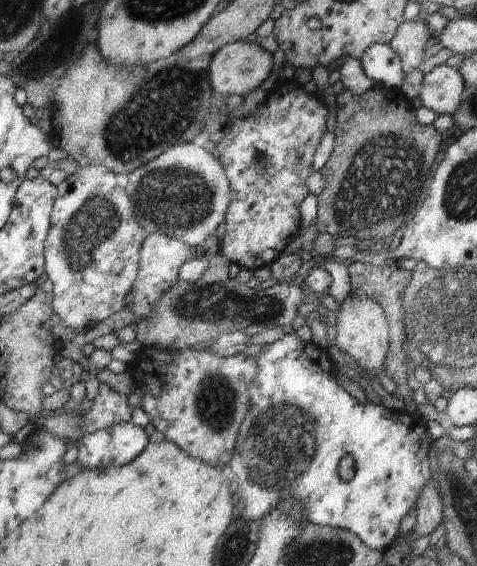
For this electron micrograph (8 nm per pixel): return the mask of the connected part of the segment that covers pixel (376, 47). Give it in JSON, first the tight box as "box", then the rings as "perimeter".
{"box":[359,44,406,88],"perimeter":[[[372,44],[359,59],[365,74],[375,84],[400,88],[405,82],[406,74],[403,72],[401,59],[390,45]]]}

